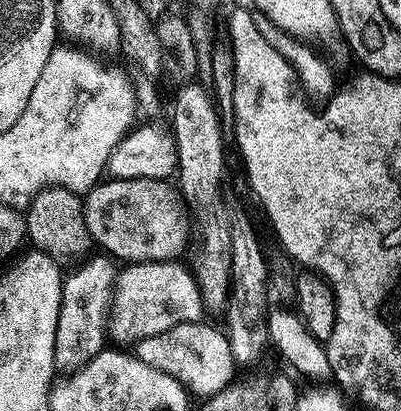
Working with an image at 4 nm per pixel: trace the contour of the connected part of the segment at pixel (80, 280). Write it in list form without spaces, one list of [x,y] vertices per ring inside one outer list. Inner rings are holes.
[[[87,257],[77,267],[79,270],[75,274],[67,273],[62,283],[62,299],[59,319],[56,323],[54,362],[55,371],[62,376],[75,374],[104,348],[106,315],[110,303],[110,291],[113,289],[116,277],[116,266],[109,257],[94,257]]]

